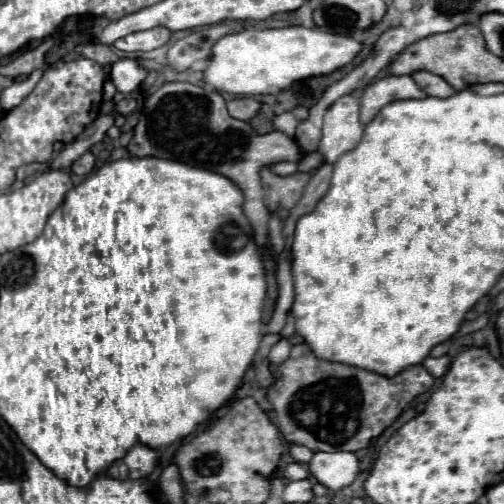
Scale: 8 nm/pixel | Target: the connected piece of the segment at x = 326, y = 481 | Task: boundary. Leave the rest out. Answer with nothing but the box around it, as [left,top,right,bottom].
[308,452,360,492]

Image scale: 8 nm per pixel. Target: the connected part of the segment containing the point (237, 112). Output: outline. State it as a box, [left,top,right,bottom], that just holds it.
[228,98,260,120]

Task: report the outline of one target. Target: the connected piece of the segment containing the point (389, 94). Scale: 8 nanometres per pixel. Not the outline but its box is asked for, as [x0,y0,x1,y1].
[360,76,426,124]

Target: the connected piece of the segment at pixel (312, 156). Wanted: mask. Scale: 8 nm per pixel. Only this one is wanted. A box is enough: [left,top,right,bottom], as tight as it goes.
[298,152,322,172]

